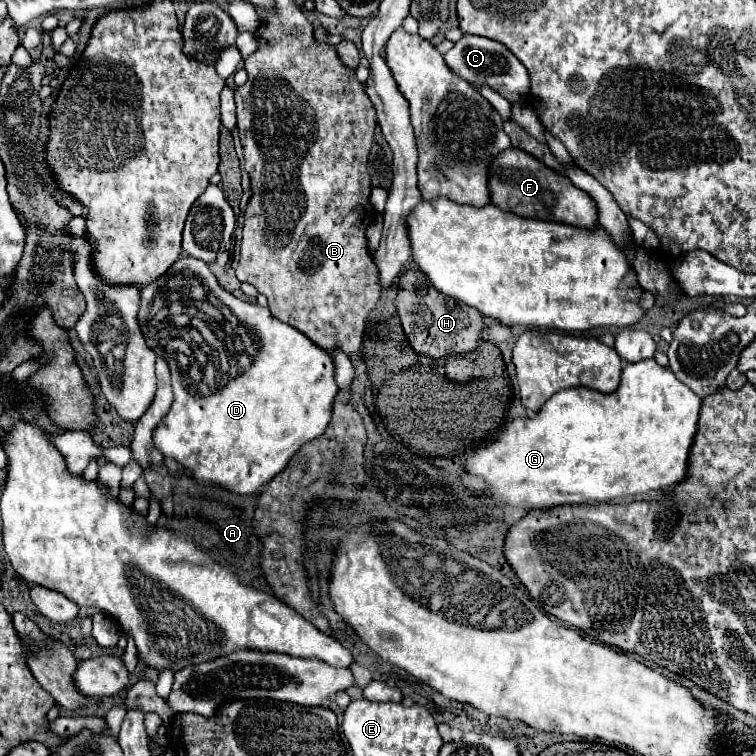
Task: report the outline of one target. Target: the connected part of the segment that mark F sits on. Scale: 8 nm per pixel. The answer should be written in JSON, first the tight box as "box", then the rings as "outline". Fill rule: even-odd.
{"box":[489,147,599,227],"outline":[[[511,147],[493,161],[489,169],[489,189],[493,205],[503,211],[511,211],[521,217],[557,221],[571,227],[599,227],[599,211],[593,197],[577,189],[565,175],[541,165],[541,161],[535,161],[535,157],[529,157],[529,153],[523,153],[521,149]]]}

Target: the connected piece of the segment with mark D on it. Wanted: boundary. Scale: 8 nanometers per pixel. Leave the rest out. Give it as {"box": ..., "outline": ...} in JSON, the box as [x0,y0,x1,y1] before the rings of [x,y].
{"box":[139,257,337,495],"outline":[[[179,257],[171,267],[169,273],[161,275],[159,279],[155,279],[153,283],[145,285],[141,289],[141,309],[139,309],[139,325],[141,331],[147,339],[147,345],[151,349],[157,351],[157,355],[161,355],[163,359],[167,359],[169,367],[171,367],[171,379],[173,379],[173,393],[175,393],[175,401],[171,411],[165,415],[165,419],[159,423],[159,427],[155,429],[155,437],[153,443],[155,447],[165,455],[165,457],[173,457],[177,459],[177,463],[181,463],[183,467],[187,467],[193,477],[203,483],[203,481],[213,481],[213,483],[221,483],[225,485],[229,491],[247,495],[247,493],[255,493],[259,491],[265,483],[269,483],[277,473],[281,473],[289,459],[311,439],[319,437],[323,433],[323,429],[327,429],[329,421],[331,421],[331,409],[333,409],[333,399],[337,395],[337,381],[335,381],[335,363],[333,357],[321,349],[319,345],[315,345],[305,333],[299,333],[295,327],[279,321],[277,317],[271,315],[271,311],[267,307],[261,307],[257,303],[249,303],[249,301],[241,301],[239,297],[227,293],[217,277],[211,273],[209,265],[205,261],[193,259],[193,257]]]}

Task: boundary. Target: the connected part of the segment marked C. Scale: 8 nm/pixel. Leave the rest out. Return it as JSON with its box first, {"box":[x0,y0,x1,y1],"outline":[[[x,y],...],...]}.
{"box":[445,35,531,101],"outline":[[[463,35],[451,51],[445,53],[445,63],[465,81],[471,85],[489,85],[493,87],[499,95],[503,95],[507,101],[525,101],[529,97],[529,83],[531,77],[527,75],[525,65],[501,43],[495,43],[493,39],[487,37],[477,37],[477,35]]]}

